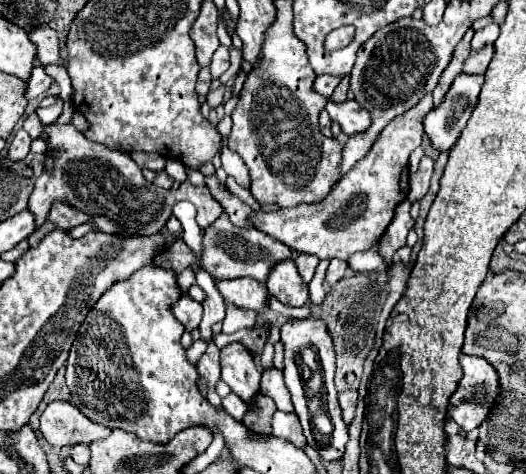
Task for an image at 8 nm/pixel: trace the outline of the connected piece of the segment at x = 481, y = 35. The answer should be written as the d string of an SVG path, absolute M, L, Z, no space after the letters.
M493 24L475 32L471 41L471 50L479 51L486 44L494 43L500 34L493 34Z

